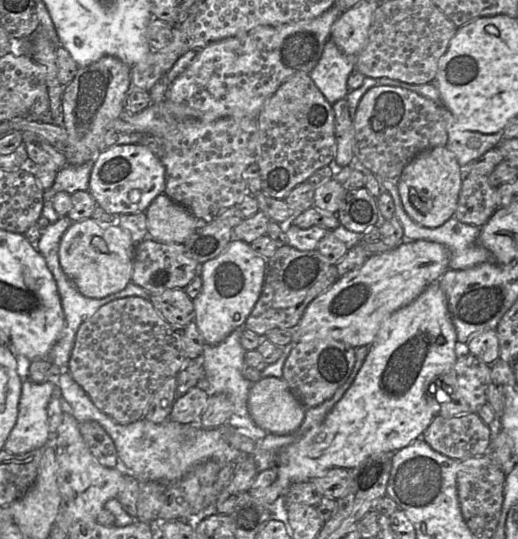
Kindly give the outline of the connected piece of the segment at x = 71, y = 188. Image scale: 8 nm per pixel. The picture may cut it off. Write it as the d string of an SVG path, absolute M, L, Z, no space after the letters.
M94 159L79 165L67 165L56 174L53 185L43 192L44 200L52 200L57 192L73 194L76 191L88 191Z

